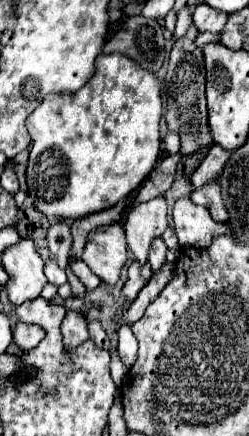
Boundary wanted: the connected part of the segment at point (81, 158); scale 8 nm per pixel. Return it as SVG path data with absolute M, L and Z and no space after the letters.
M101 54L93 78L73 94L47 96L27 118L31 136L27 162L27 194L47 218L77 220L107 210L135 192L159 158L159 120L163 112L161 86L153 72L145 72L121 54Z

